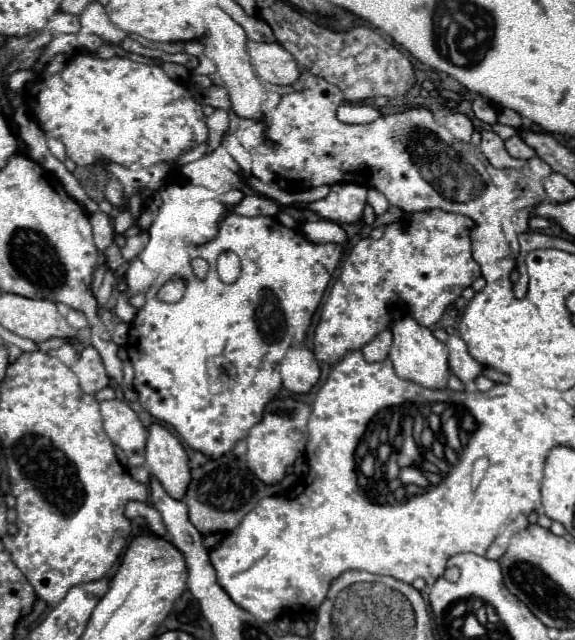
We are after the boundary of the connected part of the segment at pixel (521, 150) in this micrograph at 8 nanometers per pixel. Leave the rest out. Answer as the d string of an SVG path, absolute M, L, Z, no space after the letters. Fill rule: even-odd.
M512 136L512 138L508 138L508 140L504 142L504 146L506 146L506 152L508 152L512 158L530 160L532 156L536 156L536 154L534 154L534 150L532 150L532 148L528 148L528 146L522 142L522 138L520 138L520 136Z

